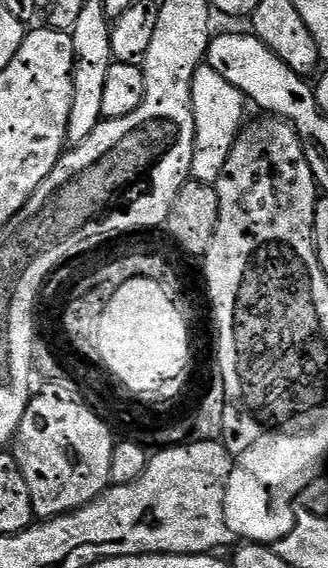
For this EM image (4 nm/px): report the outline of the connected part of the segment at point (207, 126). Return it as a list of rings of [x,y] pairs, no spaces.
[[[200,70],[192,78],[189,102],[194,115],[191,177],[205,184],[217,185],[220,174],[224,170],[224,162],[228,162],[228,154],[232,154],[232,146],[247,119],[248,101],[239,88],[232,86],[232,82],[220,78],[220,74]]]

